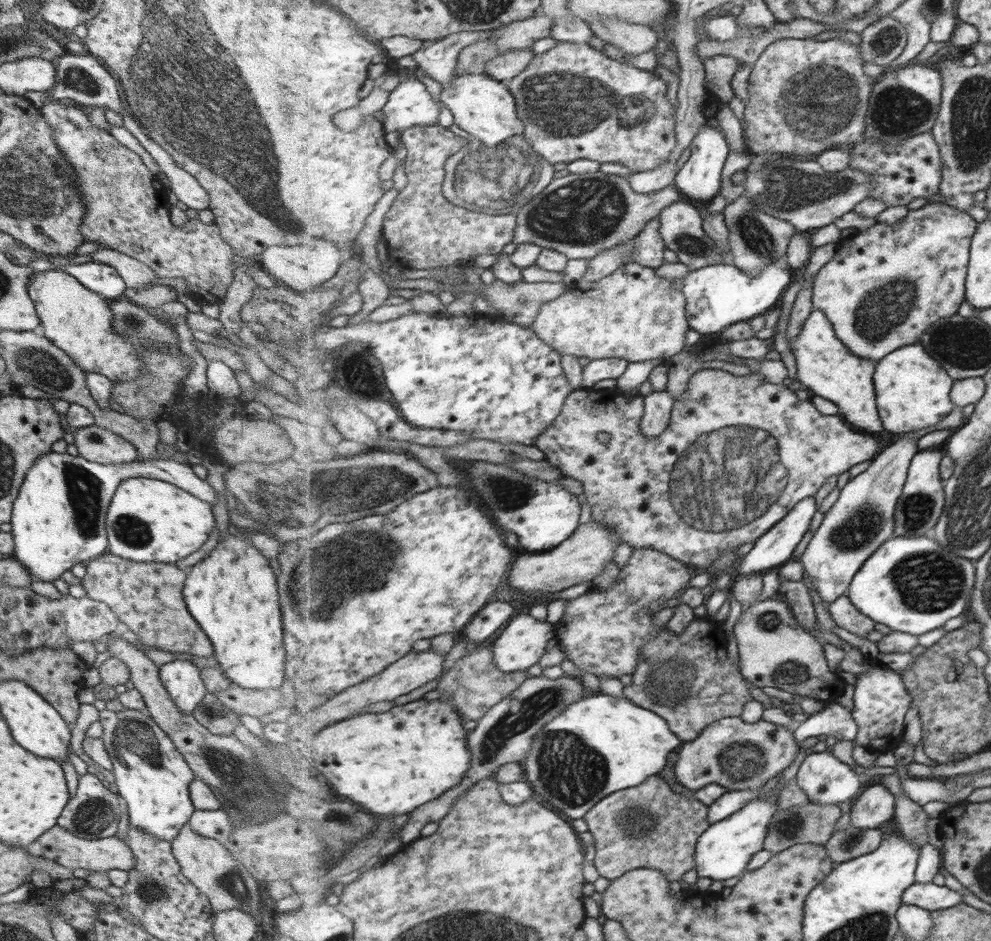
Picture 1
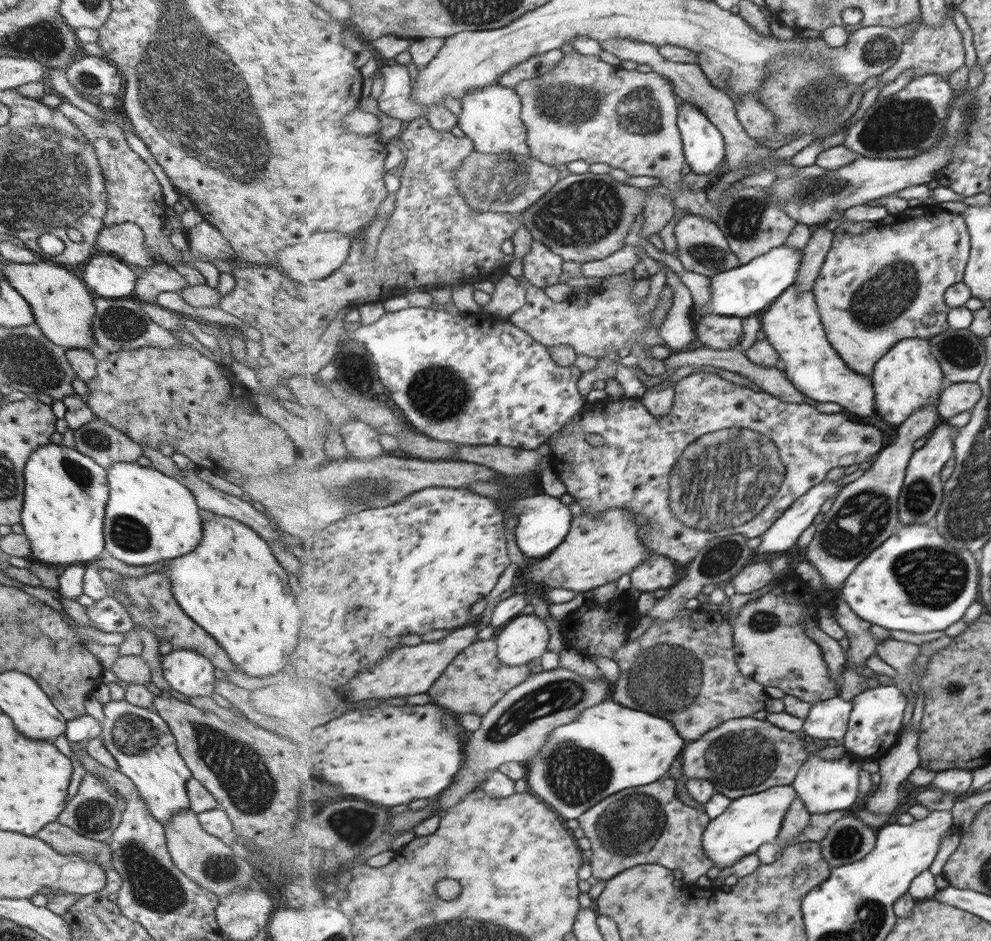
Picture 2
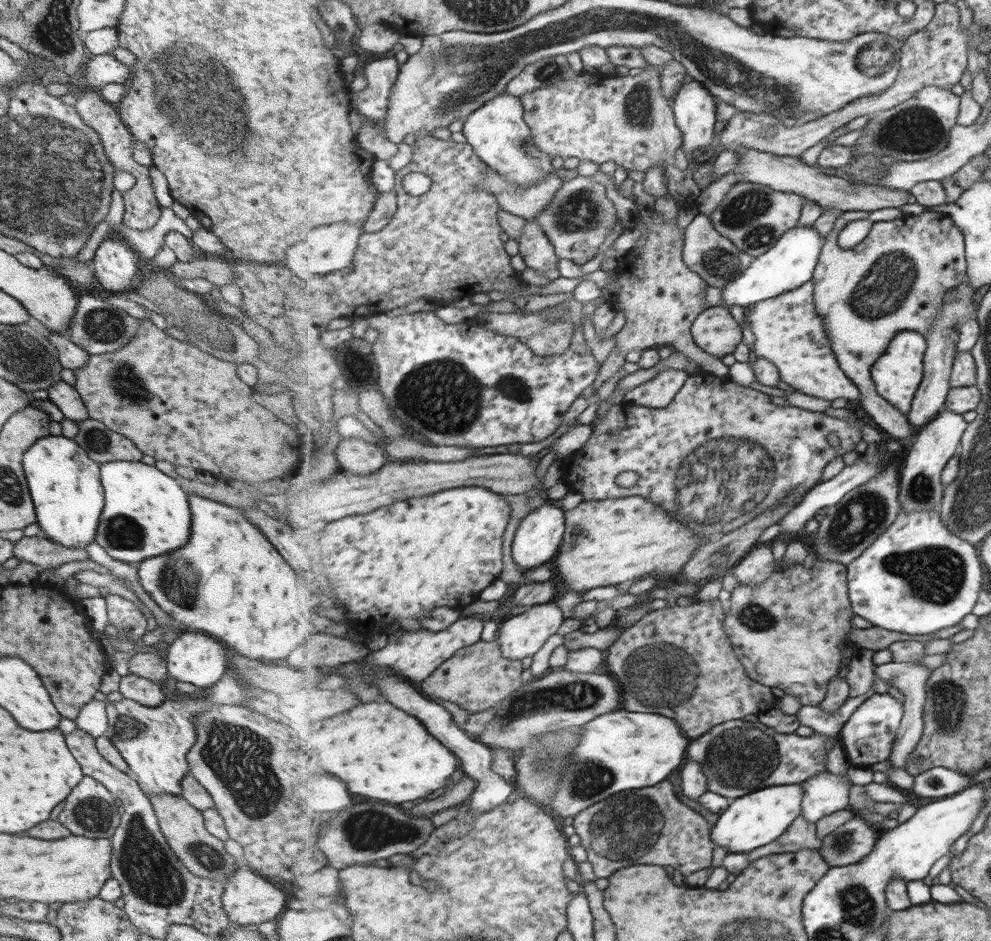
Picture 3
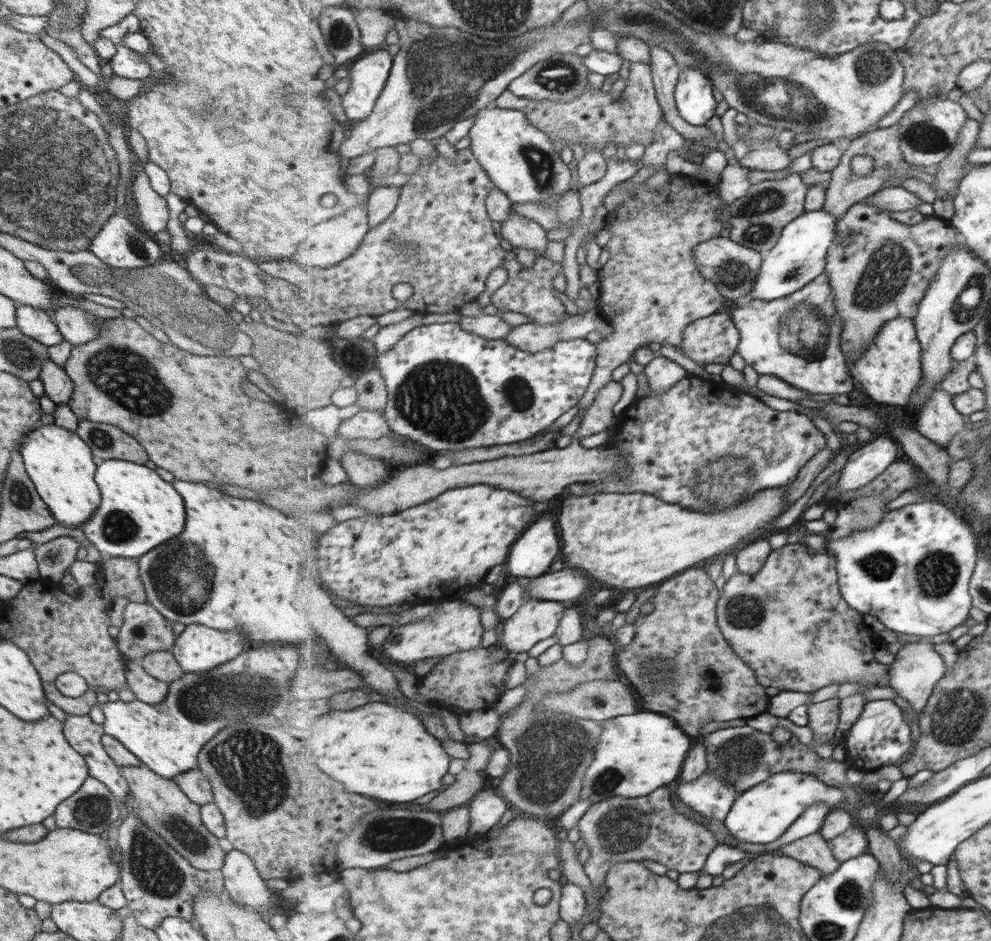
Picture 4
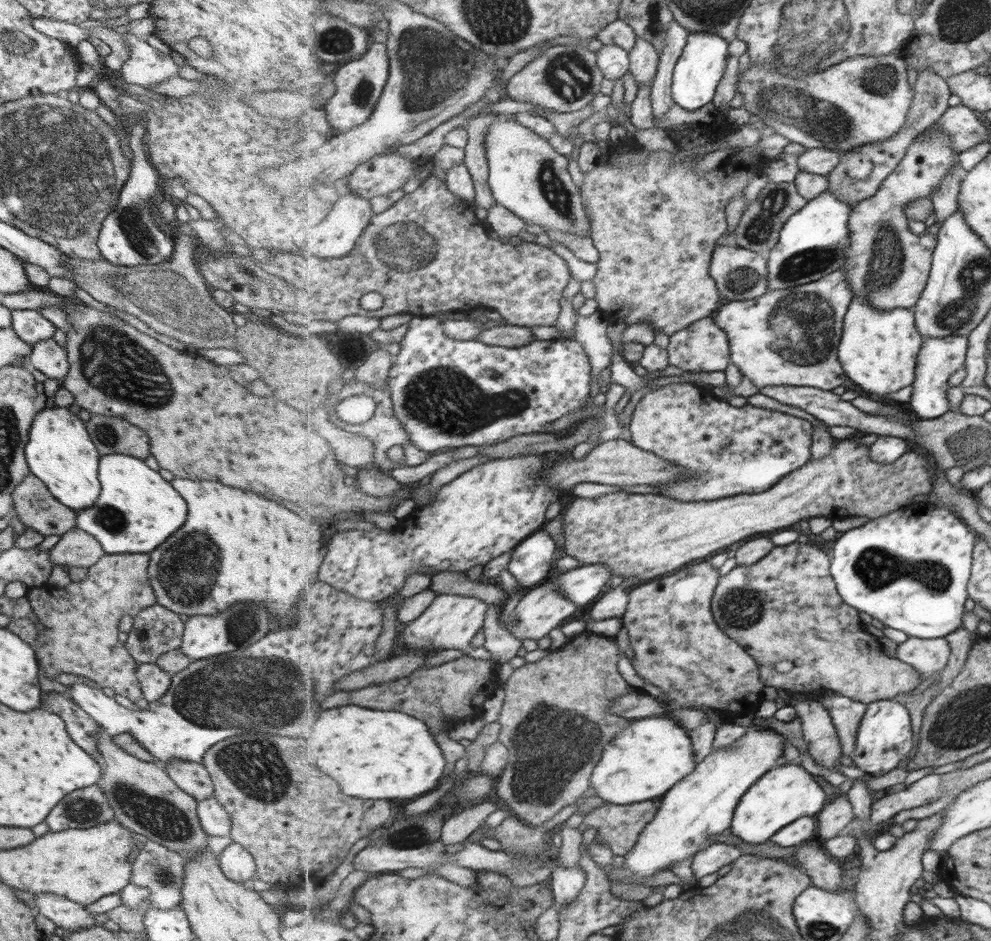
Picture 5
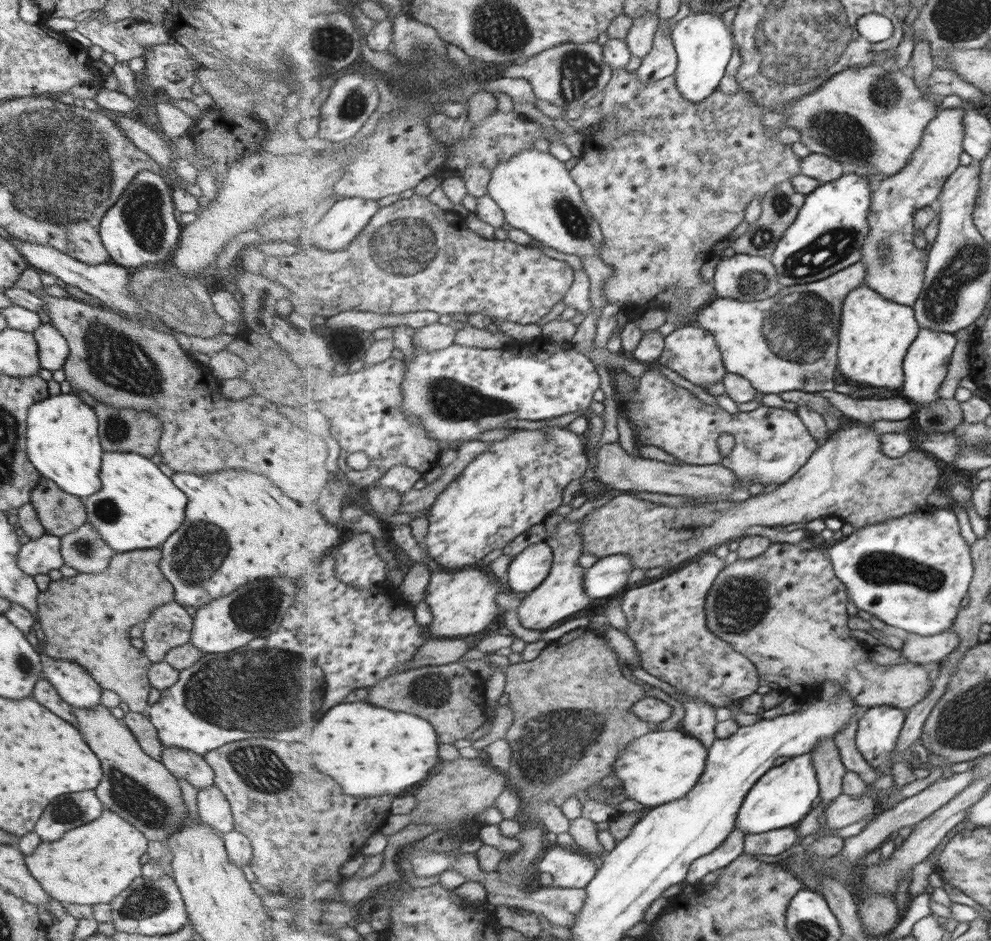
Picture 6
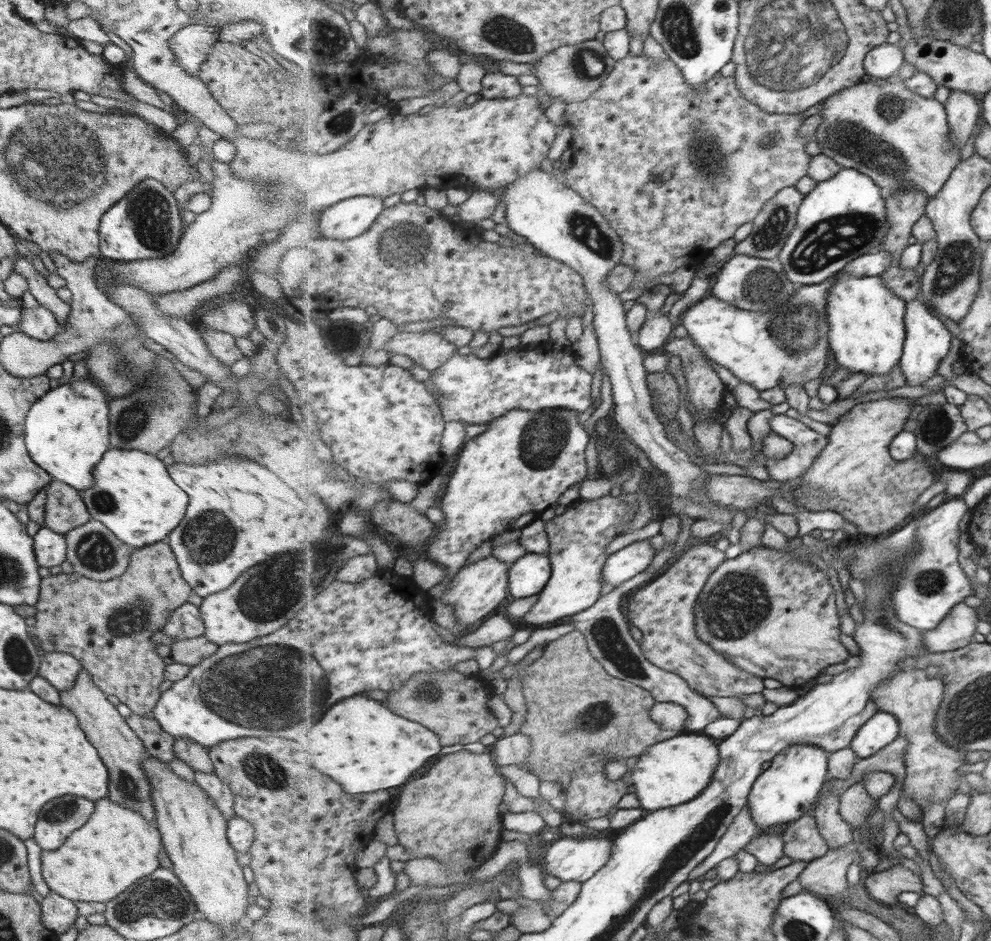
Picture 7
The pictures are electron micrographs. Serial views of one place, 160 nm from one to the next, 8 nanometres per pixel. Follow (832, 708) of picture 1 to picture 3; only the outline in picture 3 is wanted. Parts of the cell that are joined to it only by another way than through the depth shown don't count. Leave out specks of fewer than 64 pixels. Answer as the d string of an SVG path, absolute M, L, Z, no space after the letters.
M871 689L868 693L850 698L839 710L827 712L819 705L803 705L796 718L803 726L809 726L814 732L838 737L851 715L868 699L875 694Z

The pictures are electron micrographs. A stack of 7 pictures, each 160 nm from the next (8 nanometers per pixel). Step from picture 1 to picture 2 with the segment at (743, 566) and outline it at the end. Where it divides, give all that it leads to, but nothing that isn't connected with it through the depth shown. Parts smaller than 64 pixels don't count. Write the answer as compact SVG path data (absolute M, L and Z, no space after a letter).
M825 480L799 497L761 536L761 543L756 548L757 553L772 557L786 554L787 550L797 544L803 532L815 522L815 516L821 512L821 506L829 498L835 499L843 487L839 481Z

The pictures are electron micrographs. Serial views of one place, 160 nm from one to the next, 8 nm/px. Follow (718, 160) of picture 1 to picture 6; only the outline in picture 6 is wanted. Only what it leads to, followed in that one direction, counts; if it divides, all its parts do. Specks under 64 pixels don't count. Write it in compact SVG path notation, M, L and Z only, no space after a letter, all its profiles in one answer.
M690 12L678 21L672 28L672 42L678 52L678 67L676 78L678 89L688 101L709 99L718 89L725 68L735 52L734 32L732 26L727 26L722 13Z

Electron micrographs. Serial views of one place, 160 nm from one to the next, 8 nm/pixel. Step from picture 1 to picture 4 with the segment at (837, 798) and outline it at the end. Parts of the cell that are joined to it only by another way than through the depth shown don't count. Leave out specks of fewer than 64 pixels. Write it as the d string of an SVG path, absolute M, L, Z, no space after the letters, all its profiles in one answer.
M817 803L817 805L811 806L811 809L807 809L806 813L801 814L793 824L791 824L790 830L787 830L783 837L777 838L775 842L769 842L769 844L750 844L750 842L741 842L736 846L739 850L747 852L748 854L763 854L775 849L783 849L787 845L791 845L792 842L805 838L816 833L820 833L827 816L833 812L837 807L831 807L827 803Z

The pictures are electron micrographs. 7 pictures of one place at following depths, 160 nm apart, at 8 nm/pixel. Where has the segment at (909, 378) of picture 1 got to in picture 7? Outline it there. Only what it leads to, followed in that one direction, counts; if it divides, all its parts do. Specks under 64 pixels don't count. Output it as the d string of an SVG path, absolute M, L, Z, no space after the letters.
M835 274L834 285L827 295L827 322L829 322L829 343L838 364L852 374L887 376L900 365L907 338L907 304L904 298L895 294L884 278L871 275Z

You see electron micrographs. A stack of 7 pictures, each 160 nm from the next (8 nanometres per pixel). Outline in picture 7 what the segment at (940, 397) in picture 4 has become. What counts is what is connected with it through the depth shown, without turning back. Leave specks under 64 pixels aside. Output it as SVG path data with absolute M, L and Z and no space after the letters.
M913 299L907 304L907 338L905 342L904 354L900 362L901 370L907 378L907 386L920 386L927 384L935 376L939 364L945 360L945 356L951 350L953 336L947 330L947 326L935 318L933 312L929 312L929 307L923 302Z

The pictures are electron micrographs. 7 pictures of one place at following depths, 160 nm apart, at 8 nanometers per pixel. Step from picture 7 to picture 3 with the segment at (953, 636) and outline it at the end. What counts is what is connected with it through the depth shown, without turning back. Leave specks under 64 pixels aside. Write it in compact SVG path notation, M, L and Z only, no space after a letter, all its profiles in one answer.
M920 661L915 662L895 662L879 665L876 667L876 674L882 680L886 681L890 686L894 686L904 695L904 717L902 720L902 728L898 734L898 740L894 746L889 760L891 768L906 768L908 758L911 752L917 748L921 736L923 736L923 714L925 714L925 702L927 702L927 680L931 676L931 668L927 668Z

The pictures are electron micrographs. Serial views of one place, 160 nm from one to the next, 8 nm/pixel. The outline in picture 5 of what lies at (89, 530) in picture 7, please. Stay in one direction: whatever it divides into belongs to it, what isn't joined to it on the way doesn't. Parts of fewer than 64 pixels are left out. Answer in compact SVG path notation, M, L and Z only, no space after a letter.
M75 528L62 534L48 553L54 566L64 568L88 568L104 555L103 549L93 536Z

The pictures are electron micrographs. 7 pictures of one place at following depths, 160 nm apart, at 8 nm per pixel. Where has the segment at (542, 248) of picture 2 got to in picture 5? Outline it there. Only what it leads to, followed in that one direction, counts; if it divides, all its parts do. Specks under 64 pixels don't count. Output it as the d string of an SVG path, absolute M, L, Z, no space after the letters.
M495 203L495 206L487 210L485 223L490 230L498 233L505 240L515 240L517 234L533 231L529 222L519 218L512 210L499 203Z

